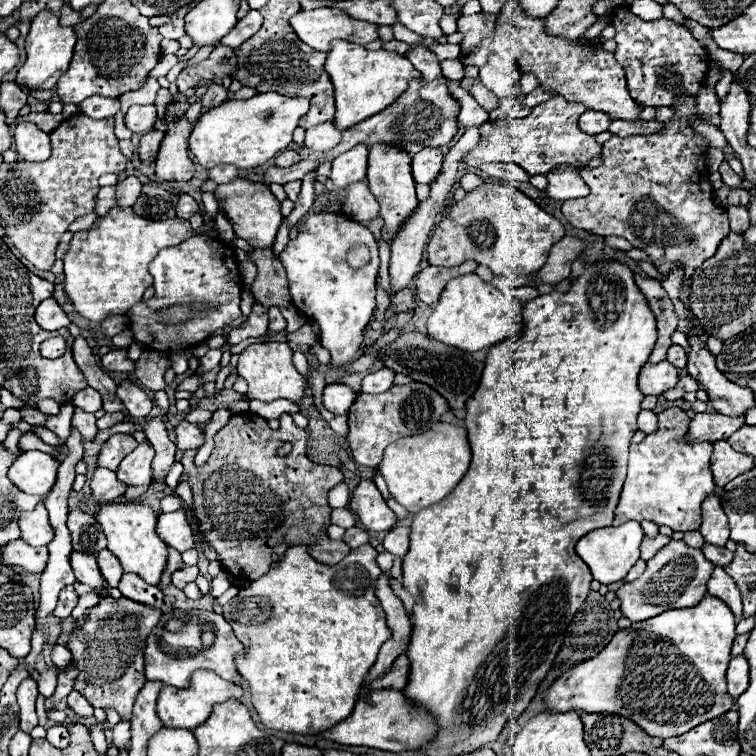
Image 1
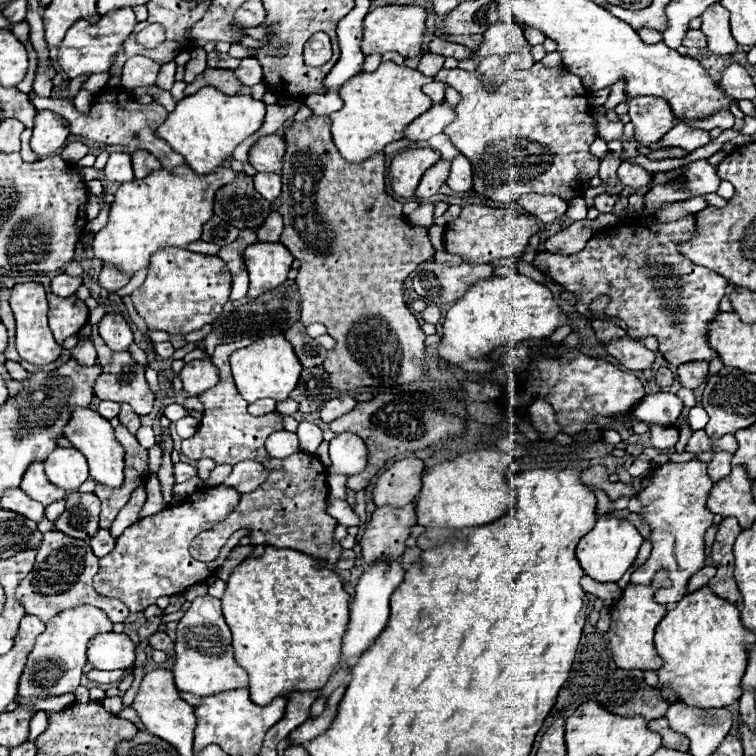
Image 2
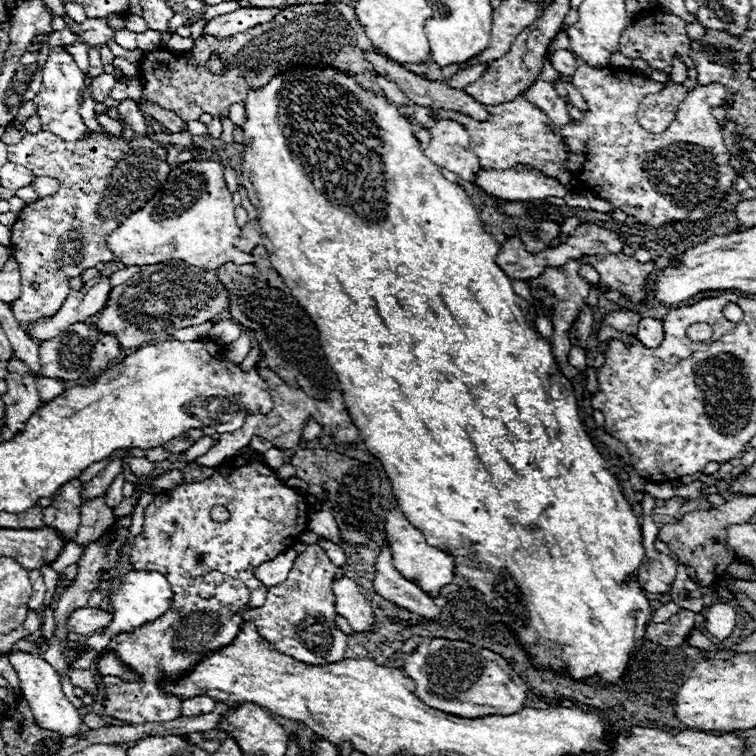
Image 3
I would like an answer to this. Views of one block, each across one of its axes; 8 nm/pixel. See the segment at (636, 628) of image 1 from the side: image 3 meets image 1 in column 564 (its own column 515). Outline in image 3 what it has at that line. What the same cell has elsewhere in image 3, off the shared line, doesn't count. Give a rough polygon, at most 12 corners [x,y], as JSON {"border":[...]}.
{"border":[[426,638],[404,672],[460,718],[514,714],[528,684],[506,658]]}

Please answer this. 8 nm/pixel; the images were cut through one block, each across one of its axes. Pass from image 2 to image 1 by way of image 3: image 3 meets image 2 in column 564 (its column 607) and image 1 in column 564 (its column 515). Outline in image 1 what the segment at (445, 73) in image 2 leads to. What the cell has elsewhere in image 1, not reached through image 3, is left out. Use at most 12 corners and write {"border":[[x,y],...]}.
{"border":[[562,96],[526,118],[484,122],[462,162],[528,176],[584,168],[602,146]]}

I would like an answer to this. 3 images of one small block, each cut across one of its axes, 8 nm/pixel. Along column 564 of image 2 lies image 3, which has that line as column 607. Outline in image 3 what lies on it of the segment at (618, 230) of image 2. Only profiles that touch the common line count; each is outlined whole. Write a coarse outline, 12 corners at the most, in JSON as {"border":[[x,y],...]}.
{"border":[[622,252],[582,256],[600,274],[598,288],[646,300],[654,262]]}

